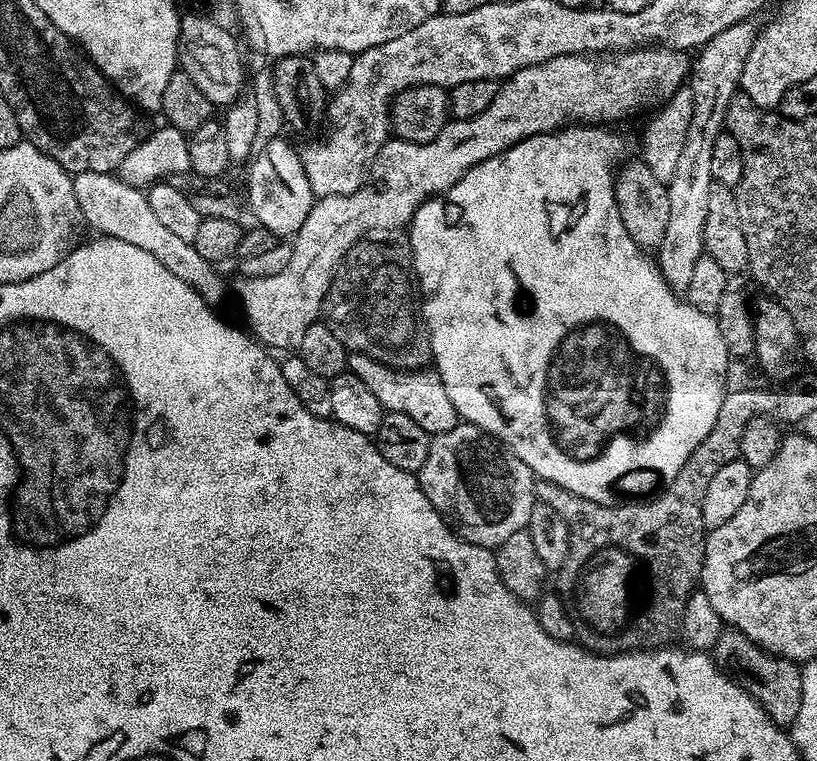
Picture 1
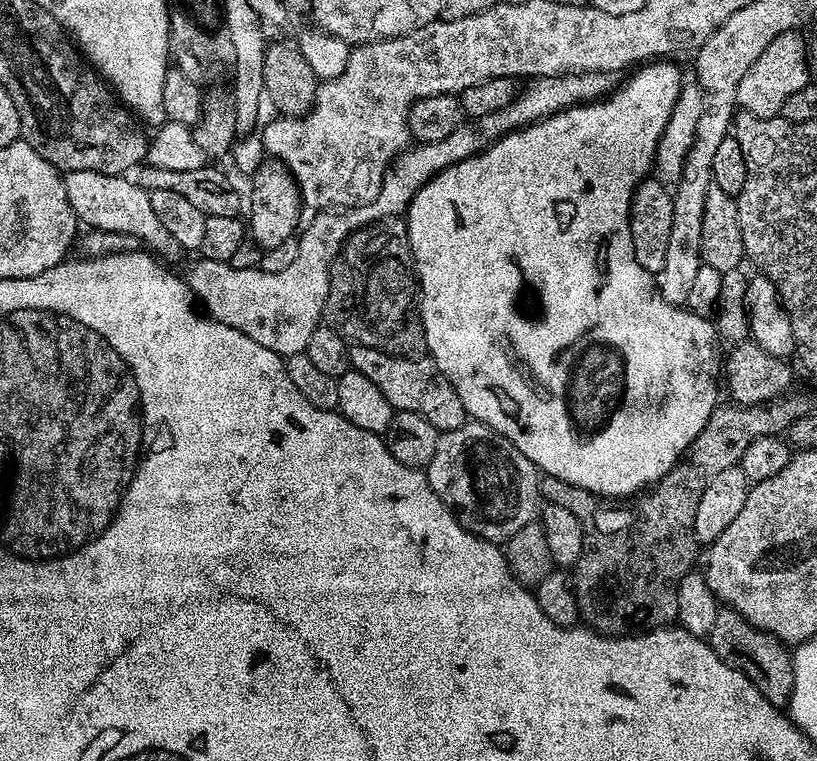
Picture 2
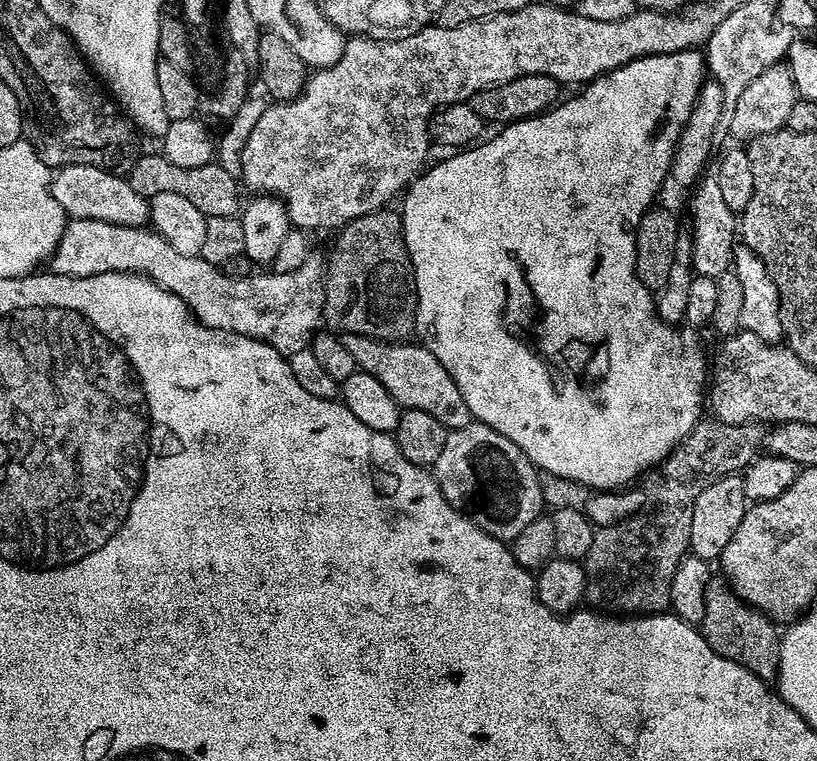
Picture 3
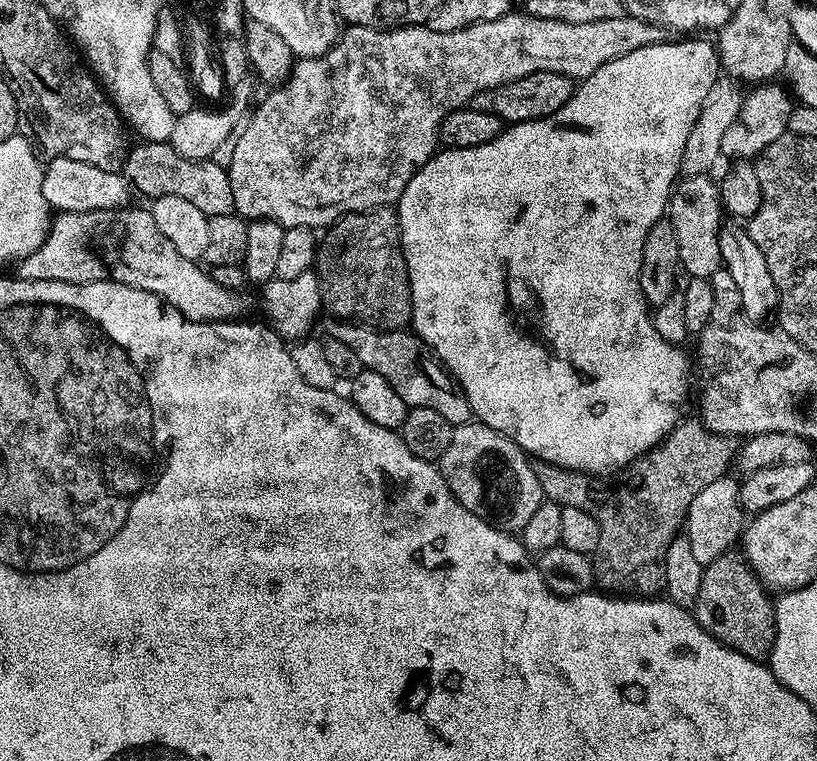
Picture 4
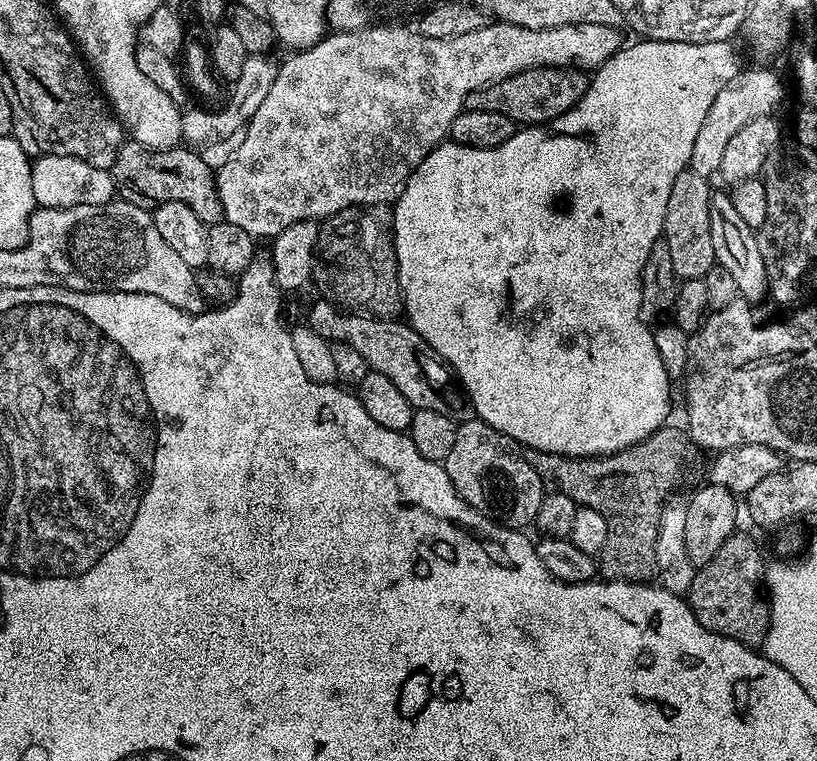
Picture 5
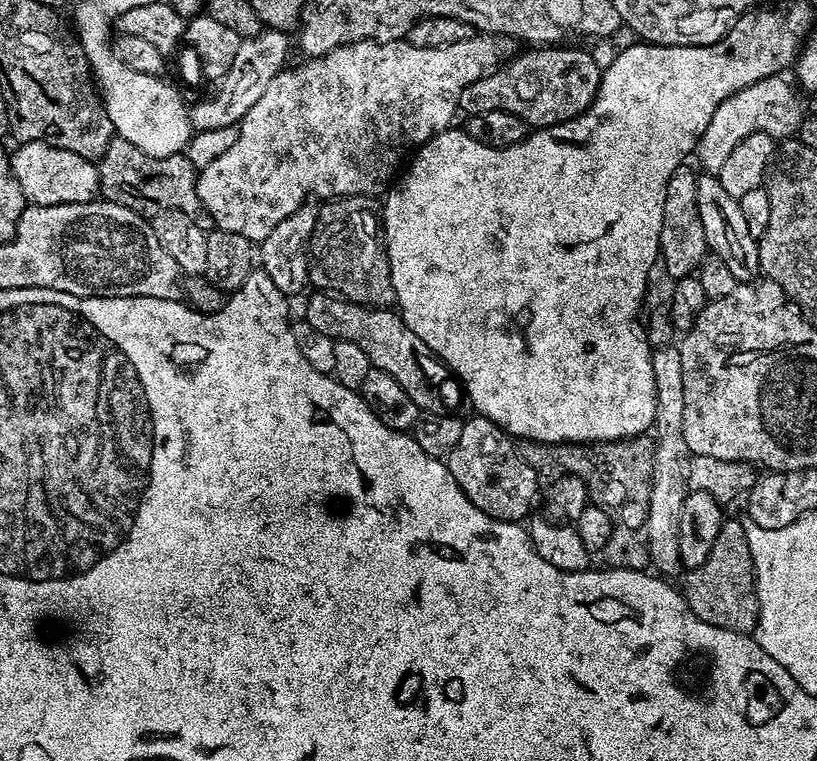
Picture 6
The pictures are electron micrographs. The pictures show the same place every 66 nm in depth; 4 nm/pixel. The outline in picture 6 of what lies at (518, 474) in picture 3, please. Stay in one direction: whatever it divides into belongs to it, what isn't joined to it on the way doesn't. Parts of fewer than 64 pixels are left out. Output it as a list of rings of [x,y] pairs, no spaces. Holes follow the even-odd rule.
[[[472,414],[464,420],[462,438],[458,438],[458,446],[454,446],[454,450],[450,450],[446,463],[450,474],[454,474],[454,482],[458,482],[458,486],[464,491],[466,498],[470,498],[470,502],[474,506],[478,506],[478,510],[482,510],[493,520],[523,521],[525,519],[523,516],[531,510],[532,503],[535,500],[537,503],[538,478],[534,474],[534,470],[530,470],[530,466],[526,466],[526,462],[520,457],[519,447],[514,443],[513,437],[498,427],[493,420],[487,420],[482,415]]]

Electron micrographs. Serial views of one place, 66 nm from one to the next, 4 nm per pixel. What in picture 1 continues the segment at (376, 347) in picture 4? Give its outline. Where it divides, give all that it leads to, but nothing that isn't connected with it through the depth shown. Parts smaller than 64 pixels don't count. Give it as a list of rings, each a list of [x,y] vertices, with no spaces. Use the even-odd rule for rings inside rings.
[[[353,352],[348,357],[348,371],[362,378],[362,382],[374,393],[378,402],[382,402],[385,412],[406,414],[406,418],[418,422],[418,426],[422,426],[422,430],[426,430],[431,437],[446,434],[446,430],[454,430],[454,426],[461,423],[460,415],[454,410],[454,402],[450,402],[450,394],[446,394],[446,386],[442,386],[442,378],[431,367],[407,372],[401,368],[386,366],[361,352]]]

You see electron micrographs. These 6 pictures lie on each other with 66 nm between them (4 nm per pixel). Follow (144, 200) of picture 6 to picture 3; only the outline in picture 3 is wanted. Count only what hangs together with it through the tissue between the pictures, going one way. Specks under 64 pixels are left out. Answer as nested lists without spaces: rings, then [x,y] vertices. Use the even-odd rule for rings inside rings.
[[[163,154],[143,156],[141,155],[130,168],[130,183],[134,190],[138,190],[138,194],[146,198],[151,198],[154,194],[182,194],[182,198],[190,198],[190,202],[194,202],[194,206],[198,206],[198,210],[202,210],[206,217],[236,216],[241,211],[241,185],[237,177],[228,173],[221,164],[213,162],[206,166],[187,168],[176,166]]]

